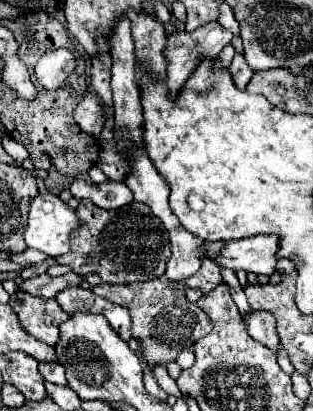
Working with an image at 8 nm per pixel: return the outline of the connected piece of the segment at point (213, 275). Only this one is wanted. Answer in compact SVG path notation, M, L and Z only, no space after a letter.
M202 258L202 268L190 280L186 280L186 286L188 288L200 288L206 294L212 288L216 288L220 282L222 282L222 278L220 278L218 266L210 258Z

